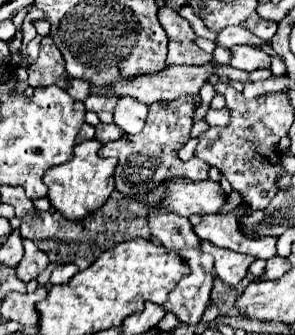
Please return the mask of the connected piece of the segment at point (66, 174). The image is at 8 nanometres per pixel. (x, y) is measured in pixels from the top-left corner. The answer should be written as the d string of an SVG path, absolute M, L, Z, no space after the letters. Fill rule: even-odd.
M86 140L74 146L74 158L66 164L54 166L44 174L44 184L48 186L50 204L68 220L82 220L90 212L102 208L102 204L110 198L114 190L114 168L116 158L102 158L98 150L102 144L98 140Z

